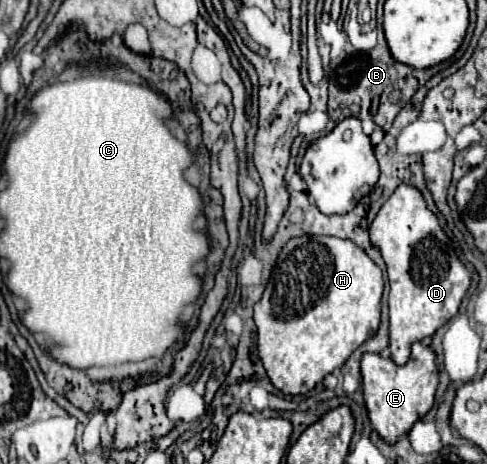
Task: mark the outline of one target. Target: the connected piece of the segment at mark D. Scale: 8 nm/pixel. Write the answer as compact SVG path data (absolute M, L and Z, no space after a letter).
M401 184L389 196L389 200L381 206L377 218L373 220L373 224L369 228L369 240L371 240L371 246L381 252L385 266L387 266L389 284L391 284L391 292L389 292L389 350L391 350L391 360L401 366L409 360L409 352L411 352L413 342L419 342L427 336L433 336L437 328L441 328L445 322L449 322L457 314L459 304L461 304L465 292L469 290L471 272L459 262L443 228L437 222L437 216L427 210L421 192L411 184Z

